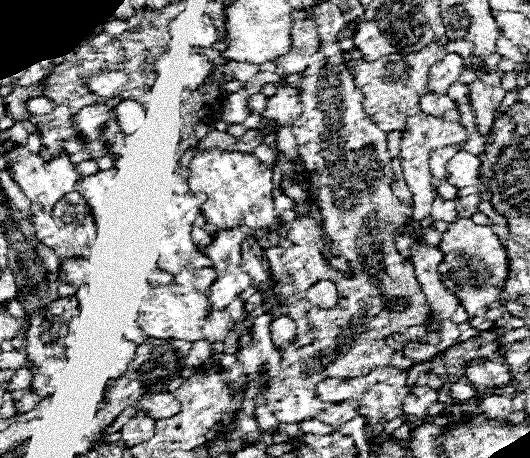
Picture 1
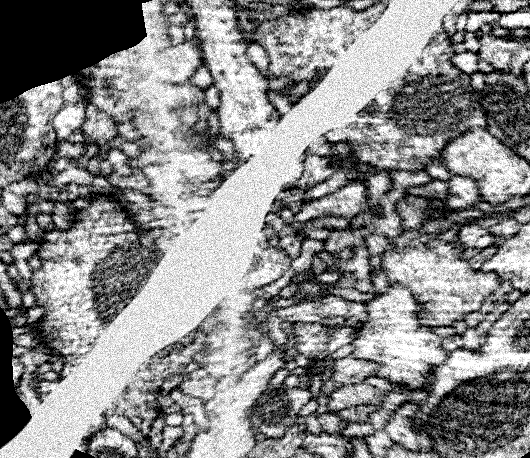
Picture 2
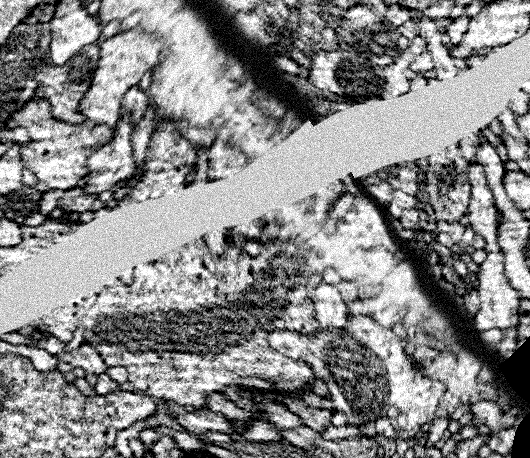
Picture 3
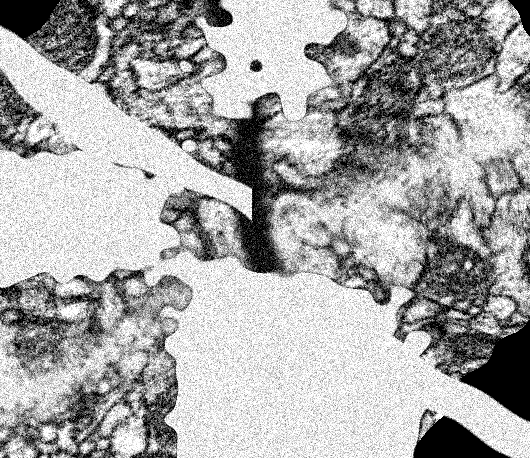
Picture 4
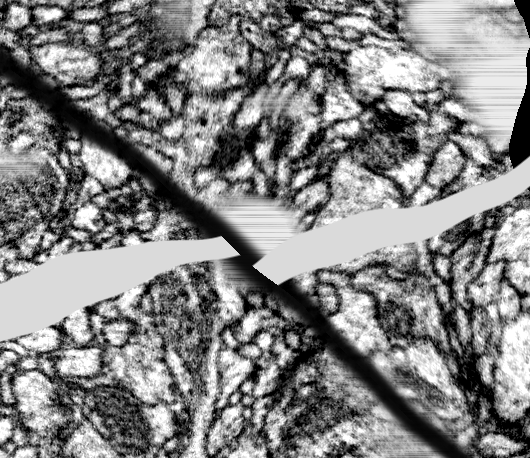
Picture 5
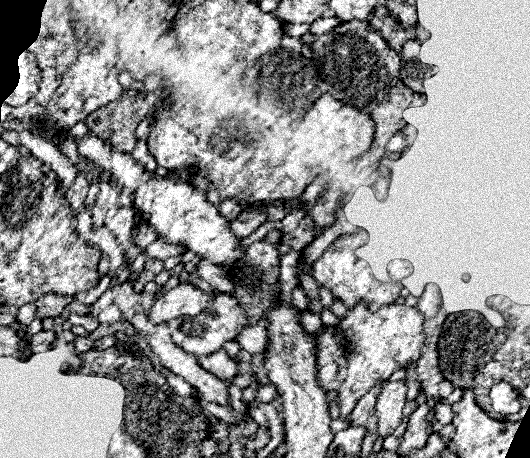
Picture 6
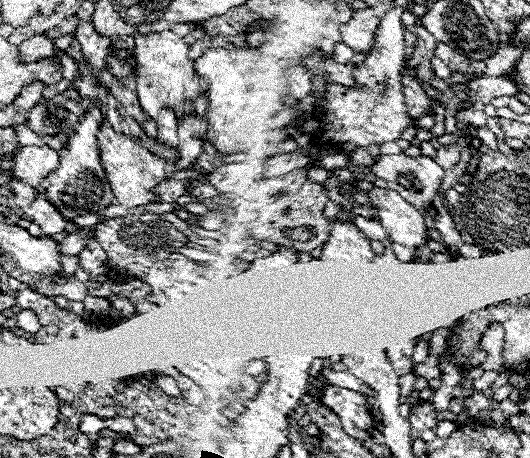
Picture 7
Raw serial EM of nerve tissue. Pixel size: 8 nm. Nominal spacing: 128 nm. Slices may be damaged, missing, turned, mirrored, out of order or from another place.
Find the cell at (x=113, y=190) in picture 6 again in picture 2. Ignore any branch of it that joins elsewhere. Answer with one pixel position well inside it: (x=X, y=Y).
(x=178, y=64)

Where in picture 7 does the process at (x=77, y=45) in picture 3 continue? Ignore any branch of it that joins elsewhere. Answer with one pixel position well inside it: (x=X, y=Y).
(x=121, y=10)

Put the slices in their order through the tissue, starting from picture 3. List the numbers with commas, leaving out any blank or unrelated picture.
3, 1, 5, 7, 2, 6, 4

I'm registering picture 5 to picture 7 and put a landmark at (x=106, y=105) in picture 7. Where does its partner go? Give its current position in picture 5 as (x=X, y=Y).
(x=397, y=278)

